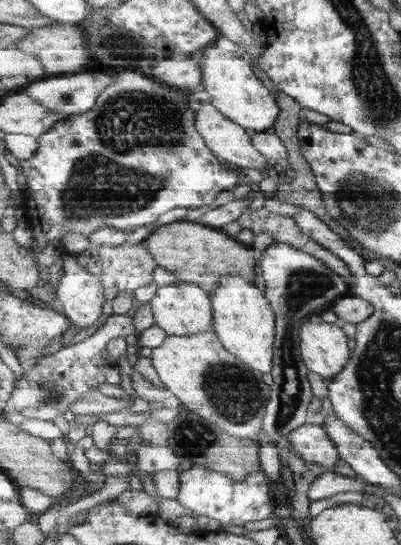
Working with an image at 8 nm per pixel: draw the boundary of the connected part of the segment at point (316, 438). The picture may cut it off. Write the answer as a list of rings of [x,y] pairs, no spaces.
[[[308,423],[292,431],[287,437],[303,460],[326,467],[324,472],[334,472],[340,451],[323,425]]]

